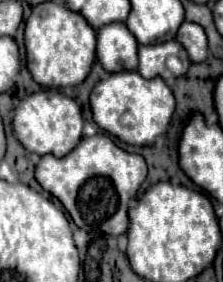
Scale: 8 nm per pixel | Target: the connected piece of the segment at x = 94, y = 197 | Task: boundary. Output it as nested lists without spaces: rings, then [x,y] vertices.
[[[96,134],[82,138],[80,144],[62,158],[54,154],[42,156],[36,164],[36,180],[62,202],[78,228],[86,232],[96,228],[102,234],[120,236],[128,230],[128,204],[146,180],[146,162],[140,154],[130,154],[116,146],[106,134]]]

